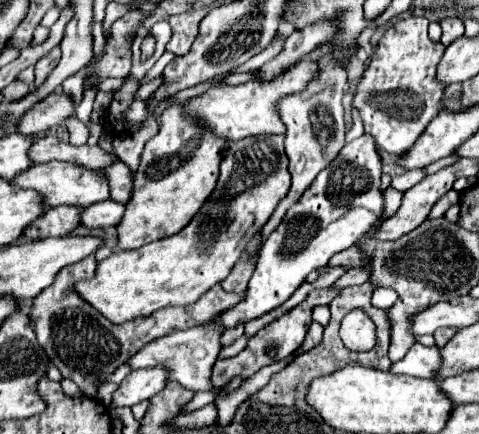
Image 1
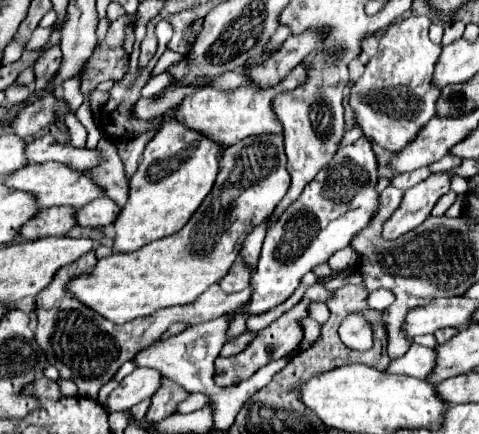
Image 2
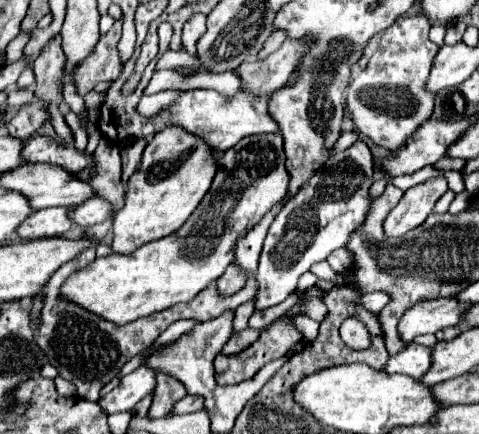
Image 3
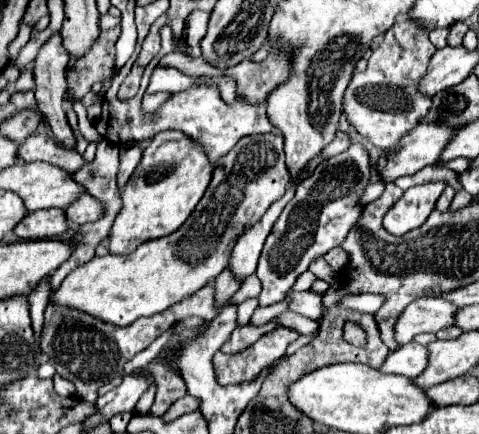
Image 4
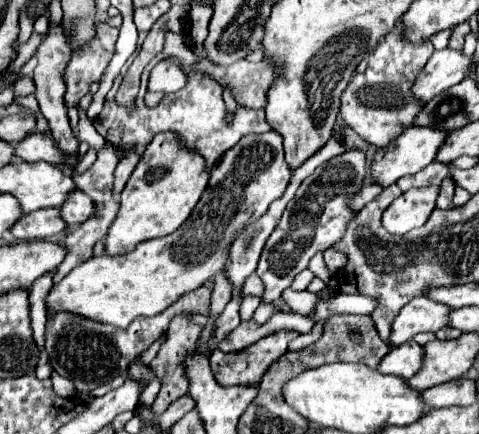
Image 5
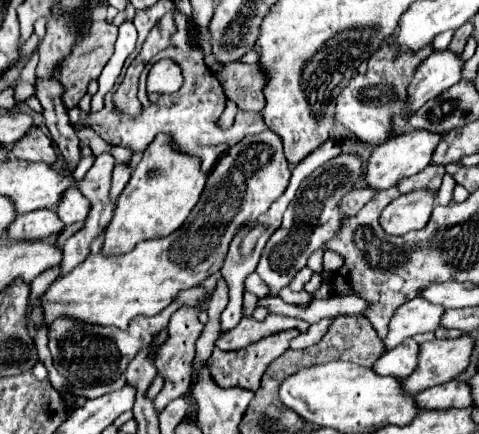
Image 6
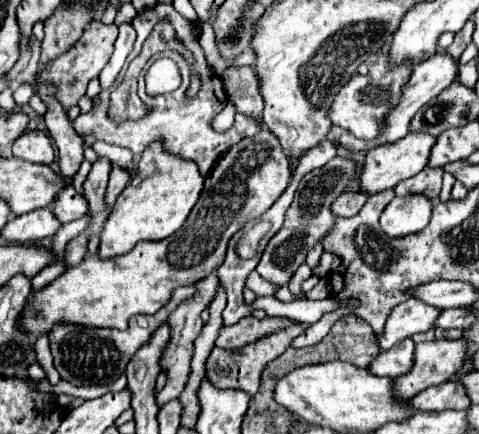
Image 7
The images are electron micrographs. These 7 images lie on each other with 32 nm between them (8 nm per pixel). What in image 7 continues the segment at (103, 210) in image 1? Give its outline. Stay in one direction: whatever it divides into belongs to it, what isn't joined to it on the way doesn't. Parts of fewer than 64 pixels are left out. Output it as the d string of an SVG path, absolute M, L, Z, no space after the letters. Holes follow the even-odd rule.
M70 184L68 188L64 188L64 192L60 192L60 200L56 200L56 204L52 206L52 212L62 224L66 224L86 216L88 200L80 192L76 192L76 188Z

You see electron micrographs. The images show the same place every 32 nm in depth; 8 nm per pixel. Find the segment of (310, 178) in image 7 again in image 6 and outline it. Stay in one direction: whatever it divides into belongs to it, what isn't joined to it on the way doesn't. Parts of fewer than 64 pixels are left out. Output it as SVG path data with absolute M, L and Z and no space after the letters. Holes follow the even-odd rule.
M340 154L302 180L294 200L284 212L280 228L270 236L256 268L260 278L270 288L268 296L278 296L278 292L292 282L296 272L308 264L312 252L326 248L326 242L340 234L342 220L346 218L346 214L340 210L342 198L344 194L354 190L352 178L364 178L364 174L366 166L360 154Z

